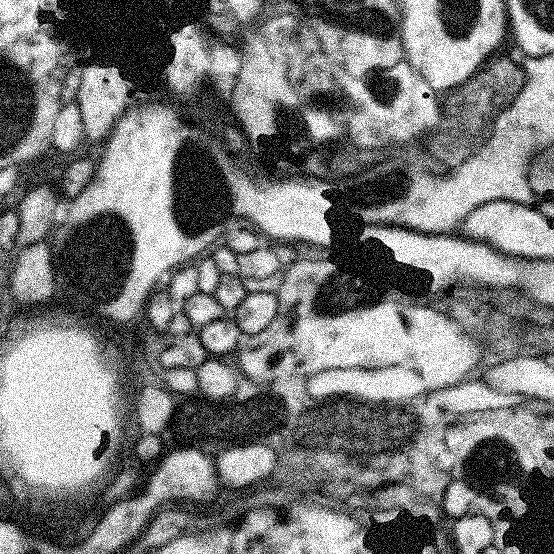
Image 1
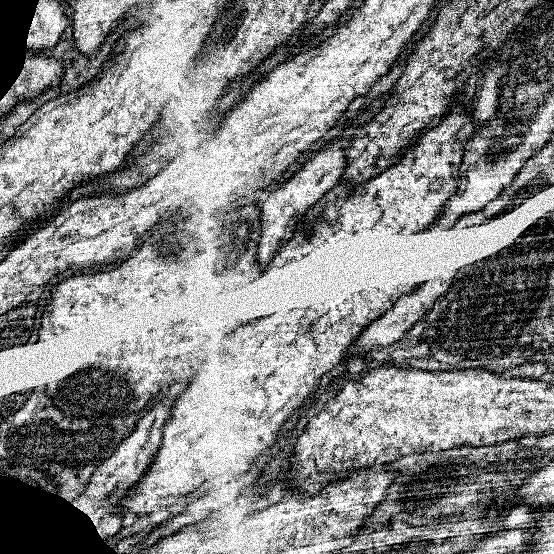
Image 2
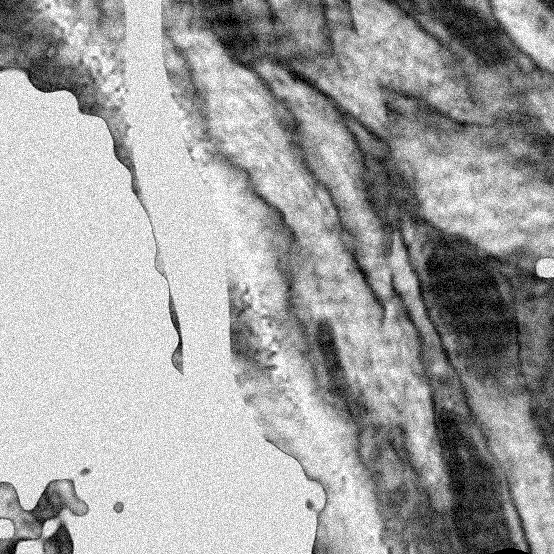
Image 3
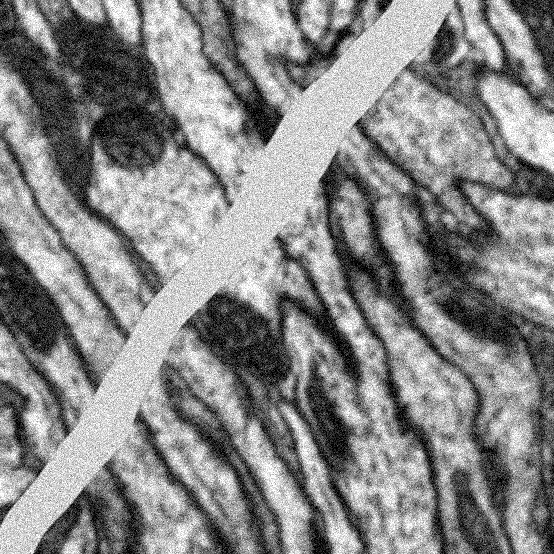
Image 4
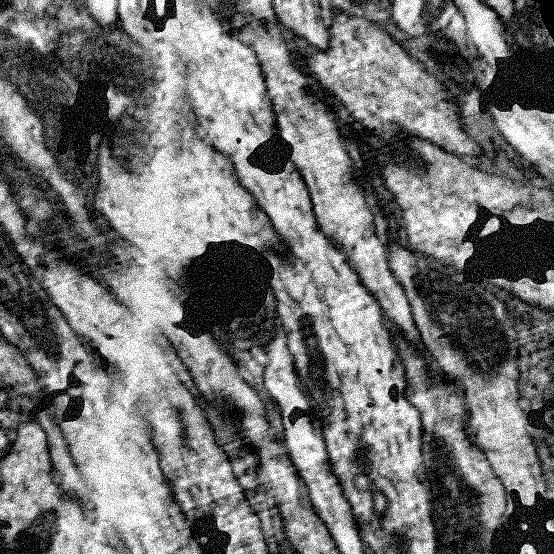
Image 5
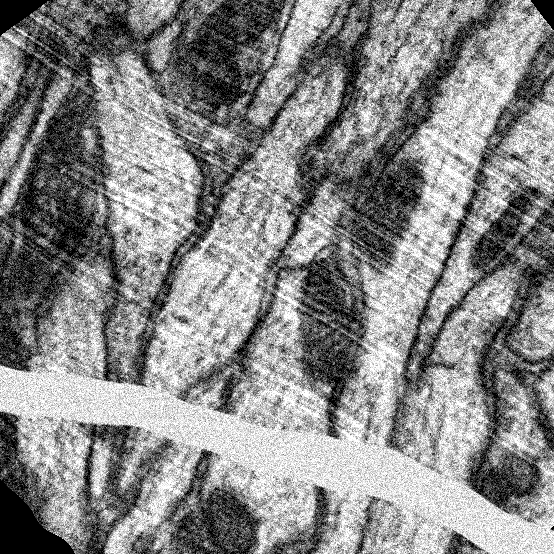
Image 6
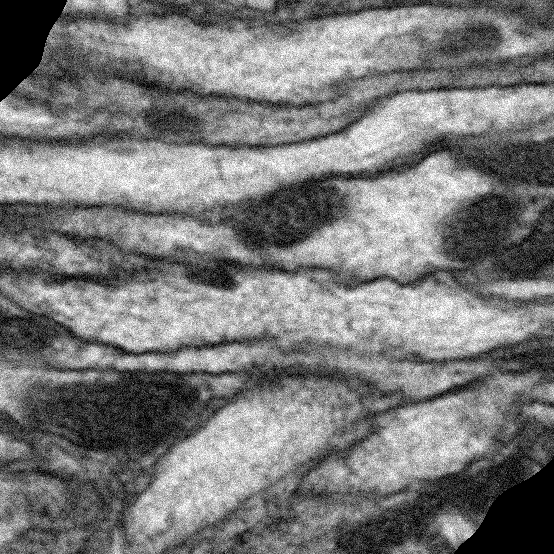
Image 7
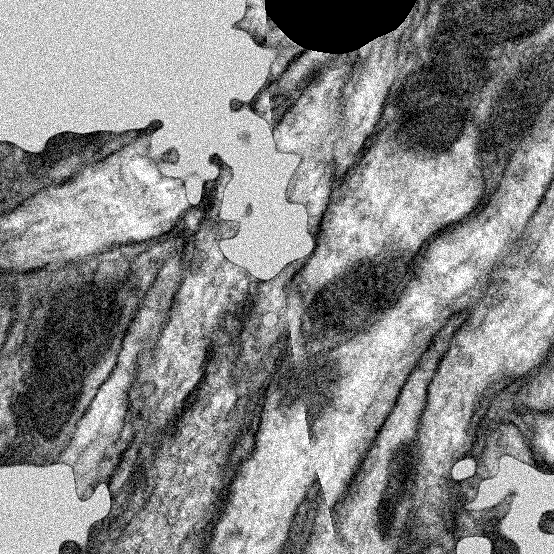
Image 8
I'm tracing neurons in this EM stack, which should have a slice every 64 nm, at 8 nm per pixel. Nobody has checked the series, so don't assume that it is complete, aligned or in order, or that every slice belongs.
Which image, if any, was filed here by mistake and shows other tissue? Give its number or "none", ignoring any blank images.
1

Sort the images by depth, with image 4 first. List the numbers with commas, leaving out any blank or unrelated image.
4, 5, 3, 7, 2, 8, 6

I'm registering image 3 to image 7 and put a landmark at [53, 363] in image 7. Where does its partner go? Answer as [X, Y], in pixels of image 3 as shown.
[464, 399]

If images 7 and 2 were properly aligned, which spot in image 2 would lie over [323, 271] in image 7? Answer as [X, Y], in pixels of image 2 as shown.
[241, 329]

